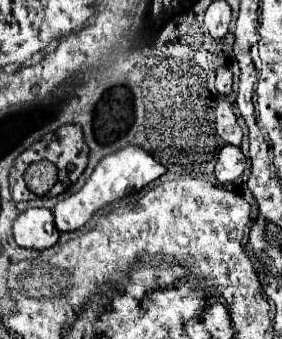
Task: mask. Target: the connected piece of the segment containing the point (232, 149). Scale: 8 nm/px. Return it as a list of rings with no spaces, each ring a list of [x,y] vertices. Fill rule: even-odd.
[[[225,145],[219,153],[219,159],[215,163],[215,177],[219,183],[229,183],[241,177],[245,169],[245,155],[235,145]]]

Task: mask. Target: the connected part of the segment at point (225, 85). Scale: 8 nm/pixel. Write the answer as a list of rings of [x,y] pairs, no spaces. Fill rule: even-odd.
[[[219,67],[217,69],[217,79],[215,79],[215,87],[221,95],[229,95],[231,93],[231,83],[233,83],[233,75],[227,67]]]

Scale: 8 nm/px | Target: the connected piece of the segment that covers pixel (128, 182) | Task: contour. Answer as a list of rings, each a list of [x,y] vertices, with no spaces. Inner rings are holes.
[[[127,145],[127,147],[123,147],[123,149],[115,151],[115,153],[109,153],[107,157],[103,157],[97,163],[97,167],[91,173],[91,177],[87,179],[87,183],[75,195],[59,201],[53,207],[55,227],[59,231],[75,231],[75,229],[83,227],[91,219],[93,211],[97,211],[97,209],[105,207],[107,203],[111,203],[111,201],[127,195],[131,189],[133,191],[143,189],[147,183],[159,179],[163,173],[165,173],[163,165],[157,163],[145,149],[141,149],[137,145]]]

